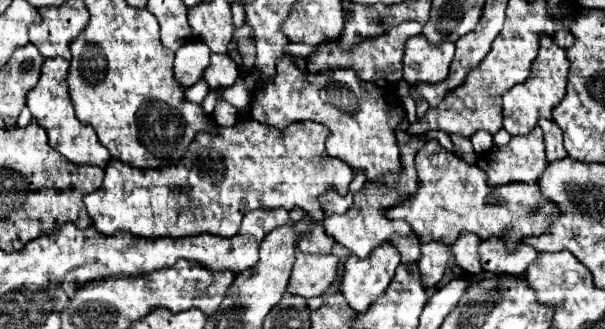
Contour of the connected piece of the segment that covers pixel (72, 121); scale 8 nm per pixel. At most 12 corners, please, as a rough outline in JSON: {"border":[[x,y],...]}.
{"border":[[45,59],[27,107],[55,151],[105,167],[109,151],[69,99],[69,61]]}

